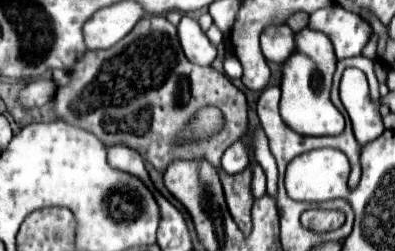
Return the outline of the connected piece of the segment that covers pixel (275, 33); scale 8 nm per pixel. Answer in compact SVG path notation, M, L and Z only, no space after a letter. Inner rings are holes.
M269 26L261 34L261 50L269 62L283 64L295 48L295 32L289 26Z

